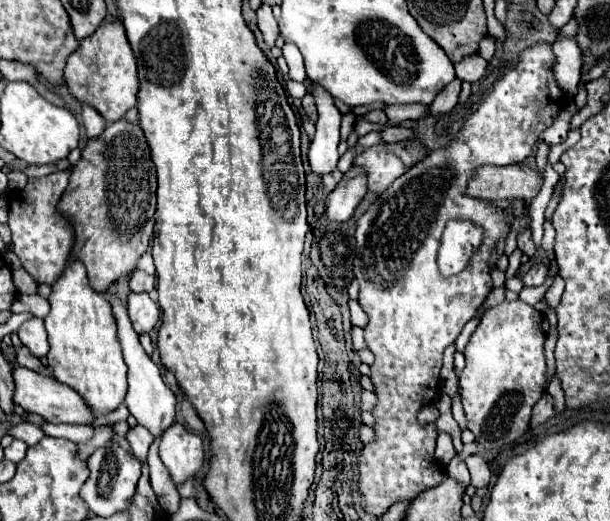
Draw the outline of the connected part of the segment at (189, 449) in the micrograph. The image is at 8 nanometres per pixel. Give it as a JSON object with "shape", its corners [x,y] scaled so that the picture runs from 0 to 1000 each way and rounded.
{"shape":[[[284,812],[267,831],[261,854],[261,877],[277,900],[284,923],[293,931],[303,919],[316,916],[333,893],[333,850],[297,812]]]}

